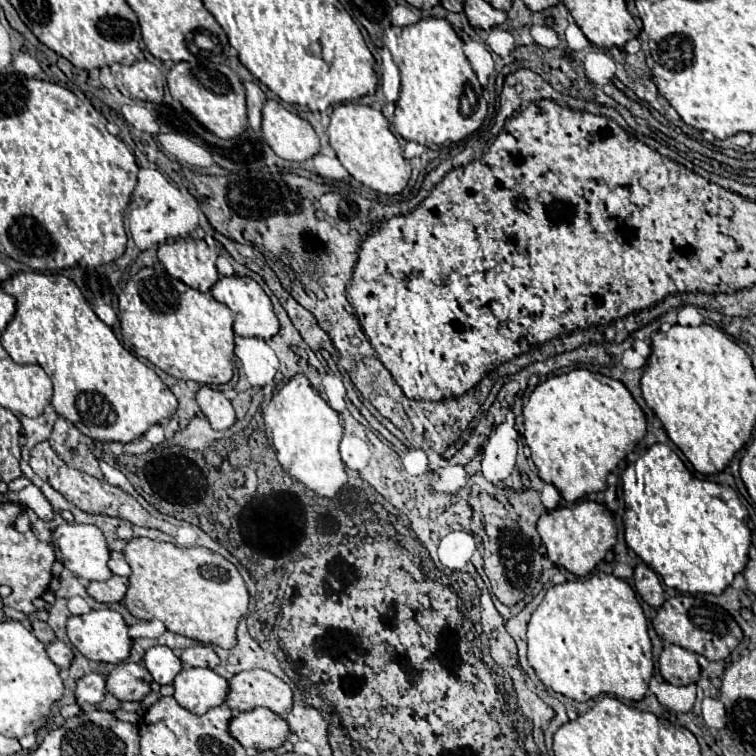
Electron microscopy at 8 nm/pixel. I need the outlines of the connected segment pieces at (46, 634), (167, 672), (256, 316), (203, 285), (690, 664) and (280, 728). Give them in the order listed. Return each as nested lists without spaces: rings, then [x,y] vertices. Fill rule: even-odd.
[[[33,620],[33,622],[31,622],[31,628],[33,628],[33,634],[35,634],[43,644],[49,644],[49,642],[55,640],[55,634],[53,634],[53,630],[49,628],[47,622]]]
[[[153,646],[145,652],[143,664],[159,684],[173,684],[173,678],[181,670],[181,660],[167,646]]]
[[[225,276],[213,286],[213,298],[221,304],[225,304],[235,314],[233,330],[237,336],[257,336],[263,340],[273,338],[279,332],[279,322],[273,312],[269,296],[263,292],[263,288],[249,276]]]
[[[188,236],[178,241],[170,240],[159,246],[157,256],[173,278],[199,292],[211,290],[211,286],[219,280],[219,272],[215,268],[217,256],[203,239],[195,240]]]
[[[667,644],[659,656],[659,670],[673,686],[687,686],[699,680],[697,654],[675,644]]]
[[[253,708],[247,712],[235,712],[229,720],[231,736],[245,748],[271,750],[281,746],[289,736],[289,726],[269,708]]]

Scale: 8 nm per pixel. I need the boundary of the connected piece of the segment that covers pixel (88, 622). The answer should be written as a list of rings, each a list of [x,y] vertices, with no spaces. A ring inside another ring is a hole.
[[[111,608],[103,610],[91,610],[89,614],[83,616],[71,616],[67,620],[67,636],[71,644],[89,660],[93,662],[109,662],[109,664],[119,664],[127,660],[129,650],[131,650],[131,638],[127,634],[127,624],[123,616]]]

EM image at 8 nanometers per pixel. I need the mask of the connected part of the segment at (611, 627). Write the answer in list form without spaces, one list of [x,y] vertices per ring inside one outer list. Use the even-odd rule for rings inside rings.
[[[599,572],[599,574],[593,574],[593,576],[589,576],[589,578],[577,578],[577,580],[571,580],[571,582],[565,582],[565,584],[559,584],[559,586],[549,588],[547,594],[545,594],[545,598],[543,598],[543,602],[537,606],[537,610],[533,612],[533,616],[531,616],[531,620],[529,620],[529,626],[527,626],[527,644],[529,644],[529,652],[527,652],[529,664],[531,664],[533,670],[537,672],[539,680],[541,680],[547,688],[551,688],[551,690],[555,690],[555,692],[559,692],[559,694],[563,694],[563,696],[567,696],[567,698],[573,698],[573,700],[577,700],[577,702],[587,702],[587,700],[591,700],[591,698],[601,696],[603,692],[605,692],[605,694],[613,694],[613,696],[617,696],[617,698],[625,698],[625,700],[635,700],[635,702],[637,702],[637,700],[641,700],[641,698],[647,694],[647,690],[649,690],[649,680],[651,680],[651,676],[653,676],[653,660],[651,660],[651,640],[648,634],[648,621],[645,620],[643,608],[641,608],[641,604],[637,602],[637,596],[635,596],[633,588],[631,588],[625,580],[615,578],[615,576],[611,576],[611,574]]]

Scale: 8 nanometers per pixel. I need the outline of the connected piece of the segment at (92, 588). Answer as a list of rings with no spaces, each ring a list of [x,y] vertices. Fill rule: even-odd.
[[[111,576],[109,580],[103,582],[89,582],[87,586],[87,594],[103,604],[113,604],[123,600],[127,592],[127,578],[123,576]]]

